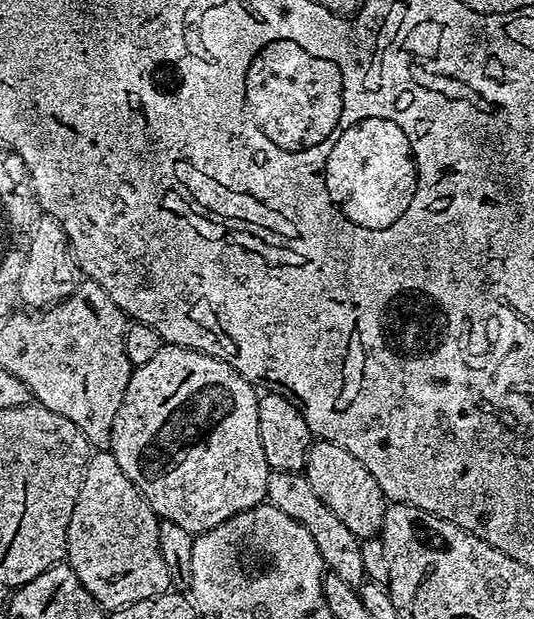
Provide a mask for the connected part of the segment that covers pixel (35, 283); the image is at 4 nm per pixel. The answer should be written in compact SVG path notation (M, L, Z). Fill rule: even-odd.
M40 213L34 219L31 228L31 234L28 236L28 252L24 266L21 268L19 280L19 302L27 308L46 308L54 306L60 302L62 298L67 298L77 285L77 263L73 257L71 241L65 236L65 228L61 228L61 224L52 214Z

